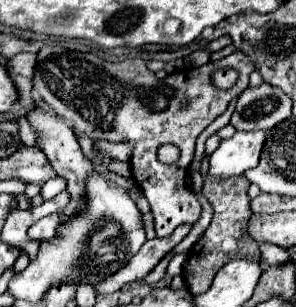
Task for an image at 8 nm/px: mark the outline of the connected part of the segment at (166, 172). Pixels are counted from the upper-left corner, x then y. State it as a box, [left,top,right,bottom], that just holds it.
[33,44,253,236]

